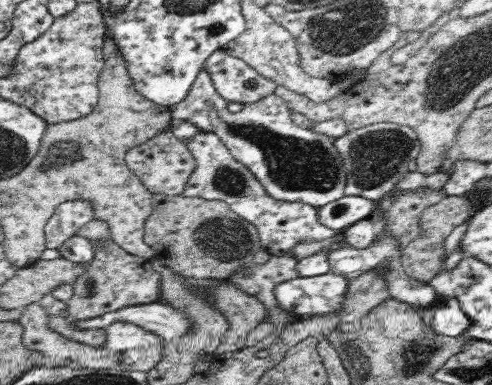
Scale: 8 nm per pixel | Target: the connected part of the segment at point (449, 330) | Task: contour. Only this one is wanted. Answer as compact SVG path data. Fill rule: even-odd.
M449 297L444 299L441 308L435 311L431 330L437 334L455 337L465 333L471 325L473 320L463 312L458 299Z

